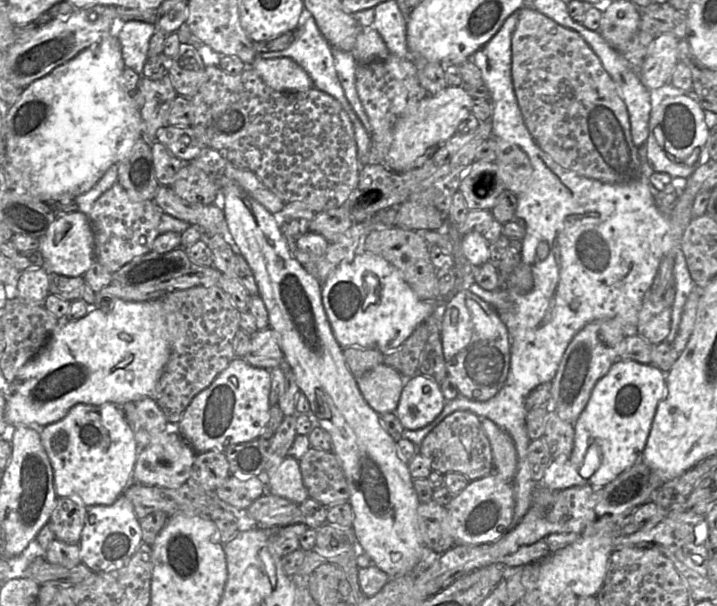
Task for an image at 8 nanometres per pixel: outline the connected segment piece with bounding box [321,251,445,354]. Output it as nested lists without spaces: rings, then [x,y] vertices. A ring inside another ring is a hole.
[[[360,251],[352,261],[340,264],[322,284],[321,294],[333,335],[342,348],[358,346],[376,349],[383,354],[402,346],[421,322],[435,311],[440,311],[445,304],[420,300],[397,268],[368,251]]]

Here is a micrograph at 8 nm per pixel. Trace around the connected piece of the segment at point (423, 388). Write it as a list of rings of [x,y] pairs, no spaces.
[[[417,373],[405,379],[395,414],[404,429],[419,430],[442,412],[447,401],[440,383],[431,378]]]

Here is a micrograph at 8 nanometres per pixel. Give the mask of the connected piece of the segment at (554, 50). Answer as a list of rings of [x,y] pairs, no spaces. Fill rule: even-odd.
[[[525,4],[518,9],[518,20],[511,37],[511,58],[513,88],[524,123],[533,139],[545,153],[564,169],[573,171],[590,179],[611,184],[627,184],[638,179],[641,163],[638,147],[632,140],[630,119],[625,102],[623,101],[614,80],[604,69],[597,55],[577,32],[557,24],[552,19],[535,10],[529,4]]]

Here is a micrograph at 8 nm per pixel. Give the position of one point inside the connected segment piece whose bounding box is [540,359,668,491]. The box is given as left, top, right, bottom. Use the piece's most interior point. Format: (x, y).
(611, 433)

